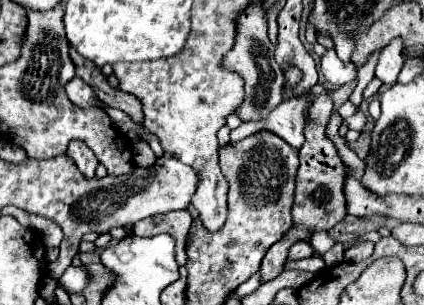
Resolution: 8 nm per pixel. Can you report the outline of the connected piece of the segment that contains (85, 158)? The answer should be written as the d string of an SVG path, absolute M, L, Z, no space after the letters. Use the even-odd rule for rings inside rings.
M74 139L70 145L68 145L68 151L70 159L74 159L74 163L78 165L78 169L86 175L86 177L94 177L94 171L98 167L98 159L94 155L94 151L80 139Z

